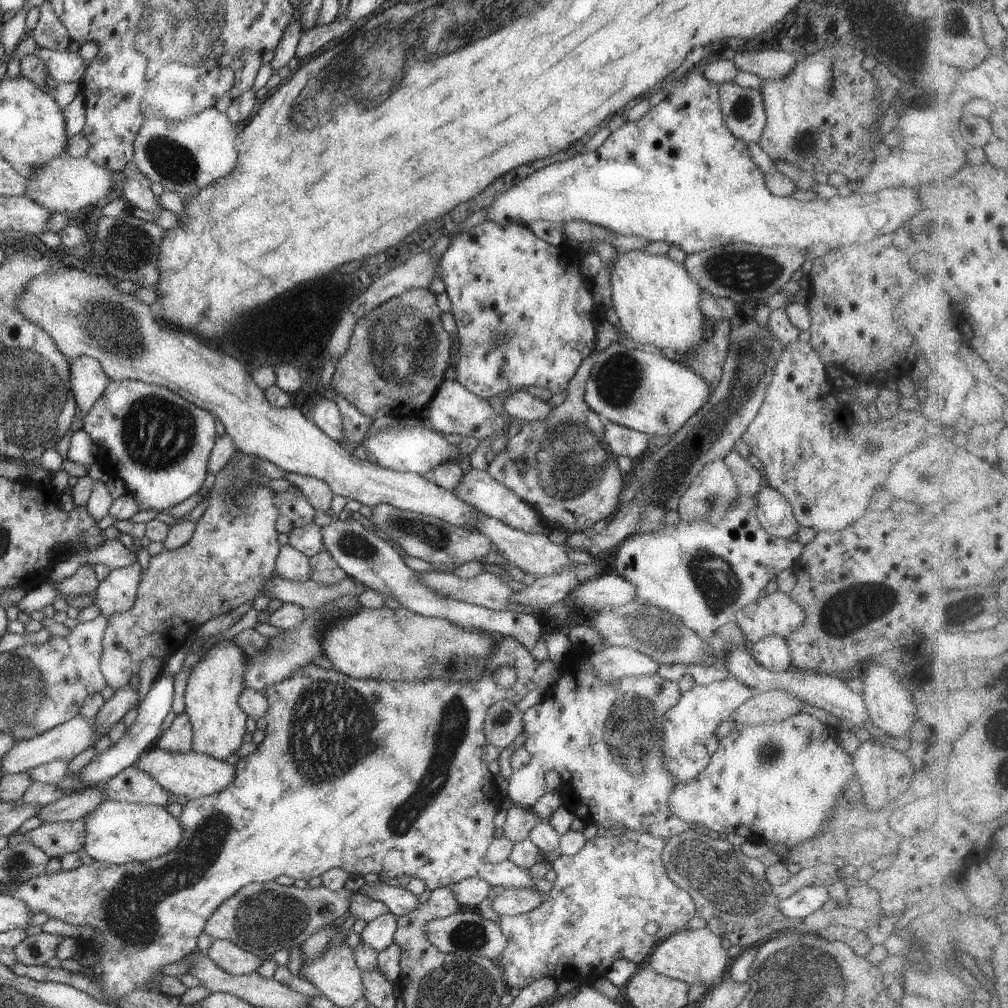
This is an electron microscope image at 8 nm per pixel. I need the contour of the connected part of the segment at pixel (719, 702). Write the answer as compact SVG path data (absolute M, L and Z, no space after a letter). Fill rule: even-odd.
M728 676L707 685L696 684L692 690L681 694L680 700L666 712L664 720L666 756L670 760L672 774L676 774L678 782L694 780L702 770L706 770L714 752L718 750L718 725L727 720L736 708L740 708L746 700L758 693L756 689L748 688L744 683Z

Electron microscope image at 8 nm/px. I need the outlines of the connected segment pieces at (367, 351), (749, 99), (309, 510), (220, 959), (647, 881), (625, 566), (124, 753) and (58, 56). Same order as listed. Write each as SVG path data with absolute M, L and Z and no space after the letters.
M412 288L362 315L350 346L335 362L328 388L343 396L364 416L392 416L403 422L419 416L434 398L451 369L450 334L442 325L436 295Z
M724 82L719 86L719 102L730 132L744 143L758 143L767 122L760 89Z
M296 485L290 486L286 492L276 492L274 506L279 512L276 521L279 533L288 534L294 528L314 523L314 516L317 514L317 510L314 510L310 502L306 500L304 492Z
M226 939L214 940L207 954L222 970L234 975L246 975L257 971L264 962L260 956L242 950L240 946Z
M625 831L622 836L610 837L604 832L601 832L593 838L587 840L580 852L573 855L559 855L554 857L550 861L554 872L556 873L556 880L553 882L553 887L546 893L544 904L537 909L531 910L523 915L500 915L500 926L502 932L504 932L506 938L508 938L508 946L504 948L501 958L498 960L500 968L502 968L502 976L504 976L504 982L509 989L511 988L524 988L528 986L532 981L540 980L541 978L552 978L557 980L564 987L579 985L584 982L584 985L593 985L598 978L605 976L606 972L610 970L610 966L620 960L626 958L630 962L634 962L637 967L646 965L646 961L654 950L655 946L666 940L670 935L680 932L682 929L686 929L686 925L696 917L696 905L690 893L686 892L682 886L676 886L666 868L664 868L664 862L662 862L662 850L668 842L667 838L658 838L658 836L652 836L650 832L632 832Z
M731 450L725 458L726 466L732 470L740 496L734 500L726 516L718 524L706 520L680 520L678 524L664 524L652 532L634 533L623 540L616 552L614 565L620 576L636 584L637 599L645 605L658 606L670 615L680 618L686 627L699 635L708 635L718 628L736 620L737 612L760 596L760 590L774 579L779 572L794 564L804 547L797 540L774 537L760 524L757 516L756 498L764 486L762 473Z
M158 674L157 677L152 681L144 700L140 702L138 707L138 714L134 720L134 724L127 728L121 737L115 739L114 743L96 754L94 758L82 769L78 774L73 774L80 780L80 782L86 782L90 786L99 786L108 782L110 778L114 778L118 772L130 768L139 758L140 755L152 744L153 740L161 735L162 722L164 718L168 716L168 712L171 710L172 700L174 696L174 678L175 676L168 676L168 674Z
M40 47L36 55L44 60L47 71L60 83L78 83L85 75L86 62L79 52L56 52Z

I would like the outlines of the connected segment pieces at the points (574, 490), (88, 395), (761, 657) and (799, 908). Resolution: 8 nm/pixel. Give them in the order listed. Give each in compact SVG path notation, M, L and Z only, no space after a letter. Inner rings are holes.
M597 351L578 366L578 372L574 374L567 388L566 400L554 407L544 420L523 422L509 437L504 449L498 452L487 469L492 478L512 490L520 500L532 506L538 512L540 522L552 531L557 529L574 534L587 528L592 529L599 520L609 520L615 514L625 495L622 472L616 462L617 457L610 450L604 436L606 422L586 404L584 398L586 380L590 378L594 366L593 356L596 353Z
M79 356L71 360L70 363L71 387L78 407L78 418L73 418L68 434L65 434L56 444L56 449L64 460L68 459L71 437L78 429L82 429L85 416L92 410L92 406L98 402L98 398L104 394L106 386L111 381L111 378L104 374L100 362L94 360L91 356Z
M770 635L748 644L750 654L754 660L772 672L784 672L792 668L790 651L785 638L778 635Z
M805 886L798 889L786 900L778 903L780 912L788 918L808 917L814 911L822 908L830 901L830 895L827 887L823 886Z

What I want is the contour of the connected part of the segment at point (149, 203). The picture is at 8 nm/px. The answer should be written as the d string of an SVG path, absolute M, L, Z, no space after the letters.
M142 173L125 174L122 181L122 198L134 208L141 208L146 212L159 215L162 212L160 198L150 189L153 182Z

